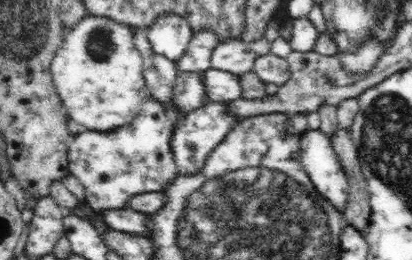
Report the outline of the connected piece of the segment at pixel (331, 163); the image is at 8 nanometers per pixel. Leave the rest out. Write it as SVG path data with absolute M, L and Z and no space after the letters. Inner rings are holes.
M310 129L301 135L300 144L300 160L314 188L343 214L349 195L349 180L330 139L319 129Z

